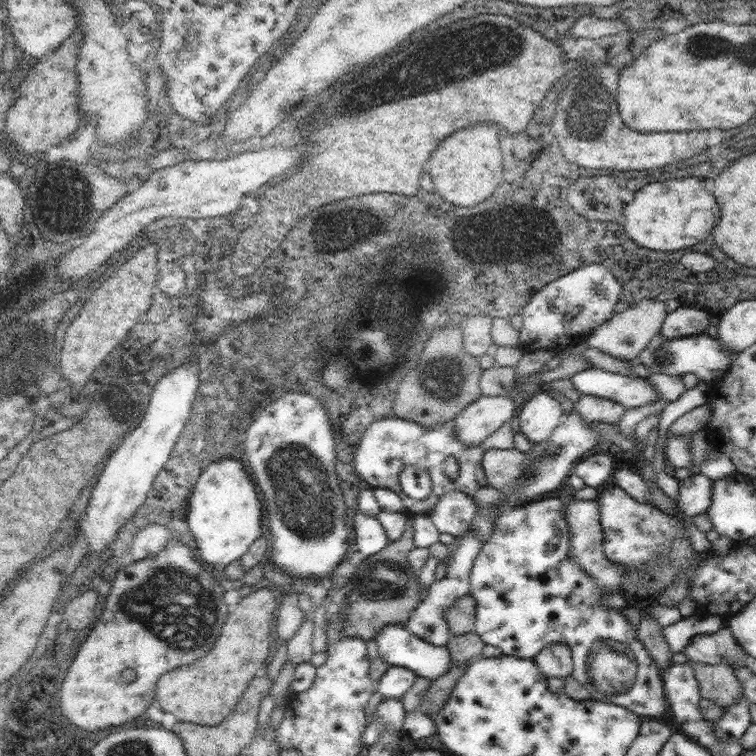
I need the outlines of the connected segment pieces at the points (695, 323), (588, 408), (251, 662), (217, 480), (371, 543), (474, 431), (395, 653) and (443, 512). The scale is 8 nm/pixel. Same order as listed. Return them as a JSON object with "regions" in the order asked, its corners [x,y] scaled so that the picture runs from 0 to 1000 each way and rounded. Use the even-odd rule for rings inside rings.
{"regions":[[[[899,405],[897,410],[882,415],[872,442],[886,450],[897,444],[909,446],[926,442],[934,439],[934,433],[942,425],[944,423],[931,410],[909,409],[907,405]]],[[[772,521],[761,533],[761,540],[767,546],[767,553],[772,558],[802,558],[813,561],[828,548],[829,540],[825,536],[804,526]]],[[[347,778],[325,791],[320,791],[312,799],[312,807],[302,812],[302,820],[296,825],[296,833],[291,839],[291,844],[286,847],[283,857],[265,873],[259,873],[251,881],[238,881],[233,886],[233,897],[230,897],[230,886],[220,889],[212,902],[209,902],[209,921],[212,921],[212,931],[217,942],[230,942],[238,952],[243,955],[254,955],[266,960],[284,960],[295,955],[302,944],[310,939],[310,934],[315,931],[317,921],[323,918],[323,913],[328,910],[331,899],[336,897],[339,886],[352,876],[354,865],[357,865],[357,828],[360,820],[364,820],[362,807],[365,807],[365,788],[368,784],[360,784],[354,778]]],[[[299,606],[278,614],[263,630],[249,661],[246,690],[271,745],[299,750],[319,738],[329,722],[347,708],[347,679],[340,646],[328,620],[315,608]]],[[[471,677],[468,706],[474,729],[487,737],[503,730],[515,718],[505,692],[495,683]]],[[[635,524],[601,553],[601,573],[627,593],[676,556],[683,536],[677,524]]],[[[513,825],[495,845],[508,874],[546,886],[552,894],[573,901],[595,884],[598,869],[591,854],[575,854],[554,844],[534,825]]],[[[603,647],[587,652],[567,679],[579,702],[608,710],[622,701],[636,673],[627,657]]]]}

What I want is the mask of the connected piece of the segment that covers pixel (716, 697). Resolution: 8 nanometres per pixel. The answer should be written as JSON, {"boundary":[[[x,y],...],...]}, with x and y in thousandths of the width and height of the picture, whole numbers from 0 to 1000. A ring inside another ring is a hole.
{"boundary":[[[914,876],[926,905],[927,923],[948,929],[962,939],[983,918],[974,886],[963,877]]]}

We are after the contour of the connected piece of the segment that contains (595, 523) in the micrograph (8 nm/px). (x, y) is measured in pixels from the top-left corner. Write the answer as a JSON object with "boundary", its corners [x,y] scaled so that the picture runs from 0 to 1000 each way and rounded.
{"boundary":[[[759,660],[750,668],[749,688],[754,697],[754,730],[751,734],[767,747],[774,759],[778,759],[803,783],[819,783],[821,769],[832,759],[823,749],[802,738],[798,726],[798,706],[794,693],[792,669],[787,661]]]}

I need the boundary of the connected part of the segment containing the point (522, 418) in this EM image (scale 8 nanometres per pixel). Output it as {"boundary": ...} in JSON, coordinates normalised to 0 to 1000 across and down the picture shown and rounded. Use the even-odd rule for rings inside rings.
{"boundary":[[[717,513],[690,532],[687,542],[687,570],[705,586],[717,585],[730,577],[735,563],[749,549],[741,530]]]}

